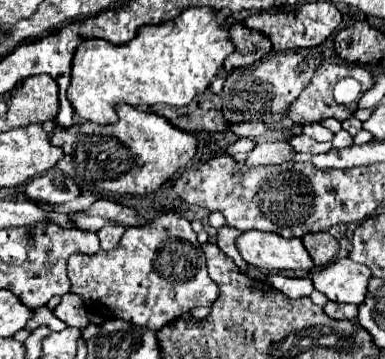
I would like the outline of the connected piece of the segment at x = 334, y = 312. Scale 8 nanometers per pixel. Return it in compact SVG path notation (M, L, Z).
M327 303L325 313L331 319L355 319L357 317L357 305L347 305L347 303Z

